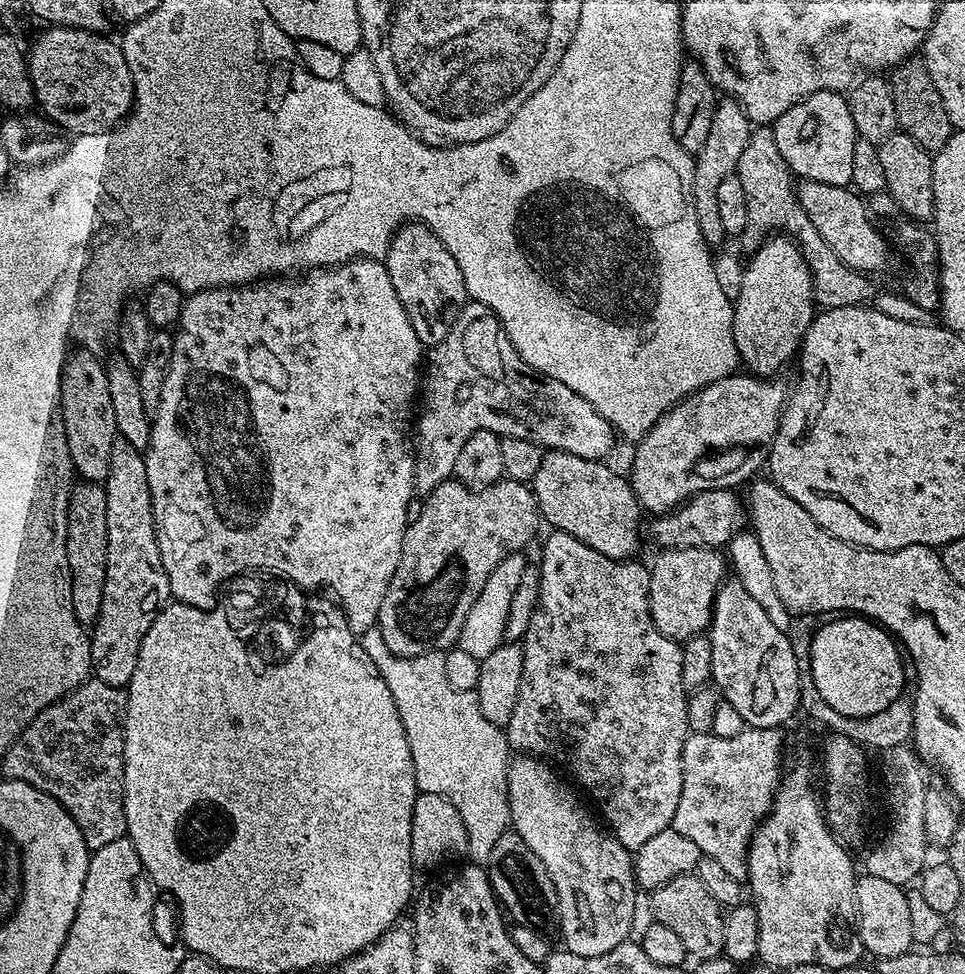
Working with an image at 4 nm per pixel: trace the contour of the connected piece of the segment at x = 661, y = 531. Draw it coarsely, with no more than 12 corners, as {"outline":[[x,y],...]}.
{"outline":[[739,491],[699,492],[655,517],[661,549],[723,549],[750,517]]}

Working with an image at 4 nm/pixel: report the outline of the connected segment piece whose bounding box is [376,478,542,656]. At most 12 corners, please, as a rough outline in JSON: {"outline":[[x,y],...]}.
{"outline":[[527,483],[423,497],[376,619],[448,650],[486,578],[542,528]]}

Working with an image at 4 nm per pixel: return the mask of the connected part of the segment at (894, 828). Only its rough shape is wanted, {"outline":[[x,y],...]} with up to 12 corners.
{"outline":[[907,743],[879,753],[892,825],[863,871],[901,886],[926,867],[924,772]]}

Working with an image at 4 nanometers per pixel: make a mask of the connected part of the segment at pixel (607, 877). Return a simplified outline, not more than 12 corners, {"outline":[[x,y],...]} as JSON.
{"outline":[[509,759],[510,828],[554,882],[563,947],[628,940],[634,856],[551,763]]}

